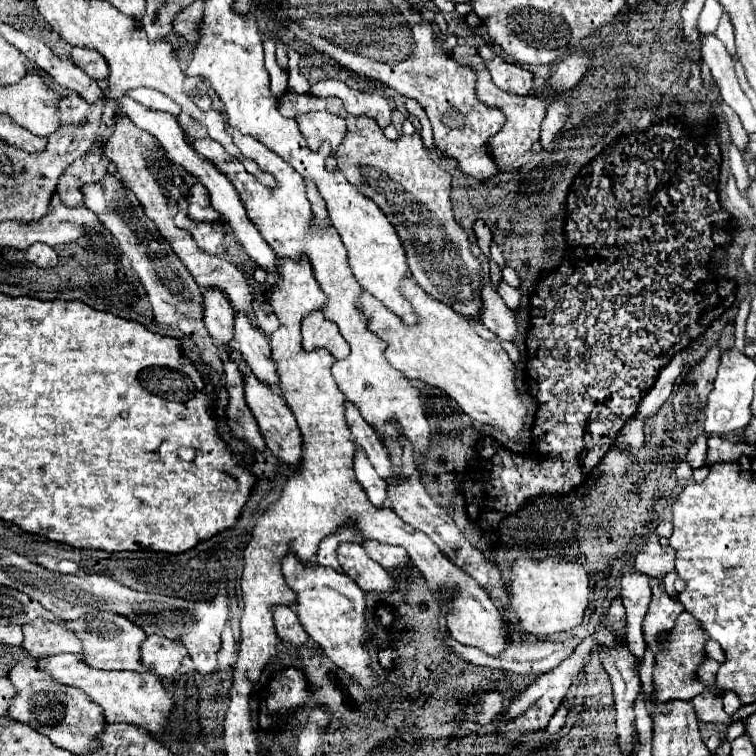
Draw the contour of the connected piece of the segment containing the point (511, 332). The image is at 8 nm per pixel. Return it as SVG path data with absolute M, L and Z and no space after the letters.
M486 285L482 291L482 301L484 301L484 317L482 317L482 325L486 329L490 329L498 339L502 341L510 341L514 343L518 339L518 327L514 321L514 313L504 305L502 297L490 287Z

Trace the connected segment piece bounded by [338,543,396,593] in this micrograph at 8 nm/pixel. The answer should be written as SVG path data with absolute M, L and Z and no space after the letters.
M342 543L338 547L338 561L348 577L352 577L362 591L388 593L394 591L394 579L366 555L364 547L358 543Z

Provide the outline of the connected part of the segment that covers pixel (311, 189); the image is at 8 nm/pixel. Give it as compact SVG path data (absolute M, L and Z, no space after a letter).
M304 181L306 185L306 195L308 195L308 201L312 205L312 213L314 213L314 219L316 219L316 225L318 227L330 227L332 221L328 219L328 211L326 211L326 203L322 201L314 181Z

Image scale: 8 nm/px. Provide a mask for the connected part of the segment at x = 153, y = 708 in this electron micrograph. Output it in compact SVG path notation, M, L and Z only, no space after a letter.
M74 653L54 655L50 659L40 659L40 669L54 677L58 683L66 683L82 689L104 709L108 723L128 723L136 727L144 727L150 733L166 733L170 713L176 705L172 693L164 689L160 679L154 673L134 673L134 671L100 671L88 667Z

